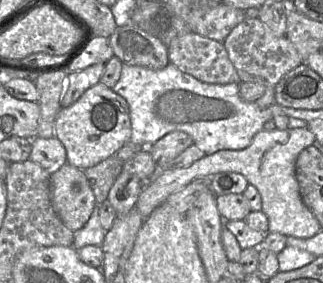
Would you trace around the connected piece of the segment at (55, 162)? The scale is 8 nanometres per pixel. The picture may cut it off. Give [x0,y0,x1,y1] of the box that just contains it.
[29,138,67,173]

